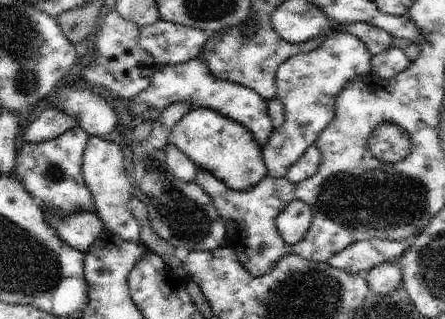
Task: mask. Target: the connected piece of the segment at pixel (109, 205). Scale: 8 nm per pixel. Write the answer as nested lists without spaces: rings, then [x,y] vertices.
[[[92,137],[82,157],[82,176],[105,228],[125,240],[139,240],[141,226],[127,209],[134,189],[131,178],[125,172],[125,158],[120,146],[107,138]]]

